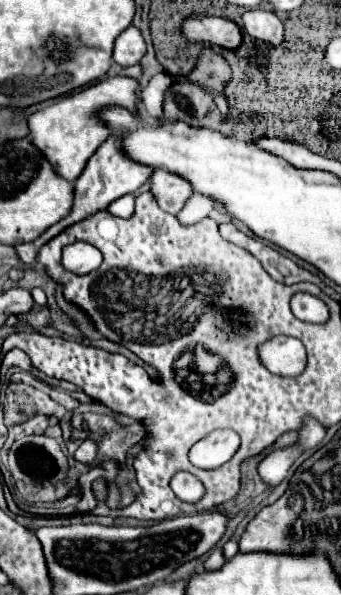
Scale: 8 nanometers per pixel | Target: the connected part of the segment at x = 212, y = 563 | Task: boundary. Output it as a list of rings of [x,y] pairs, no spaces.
[[[214,548],[212,552],[210,552],[210,556],[204,560],[204,568],[206,570],[216,570],[216,568],[220,568],[222,564],[224,564],[226,560],[224,560],[224,554],[222,554],[222,548]]]

